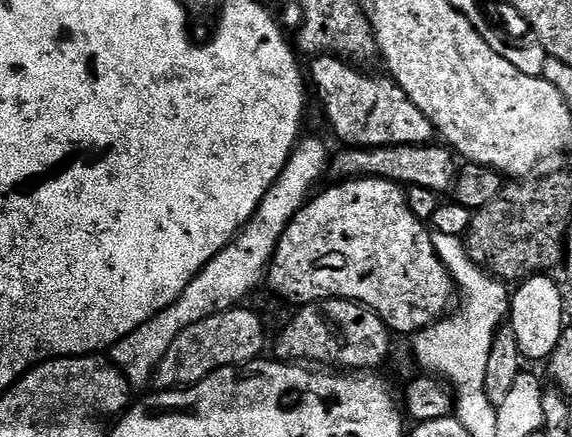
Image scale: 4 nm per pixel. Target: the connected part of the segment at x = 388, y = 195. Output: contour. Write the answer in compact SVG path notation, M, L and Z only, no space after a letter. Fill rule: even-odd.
M366 178L344 180L336 185L336 188L325 189L326 187L324 187L318 195L304 204L303 209L293 218L293 222L289 222L285 234L281 236L281 242L277 242L275 258L272 260L270 268L267 269L266 287L271 287L281 299L292 300L295 306L314 304L317 300L352 300L354 304L364 304L366 308L372 308L382 318L392 333L398 334L400 332L403 336L409 335L408 337L412 334L418 334L431 324L444 319L445 313L448 311L446 308L451 304L451 295L454 292L456 295L457 285L451 279L451 275L447 273L447 267L443 265L433 246L428 225L424 221L418 220L413 214L413 210L409 210L406 191L400 185L388 180L368 180Z

